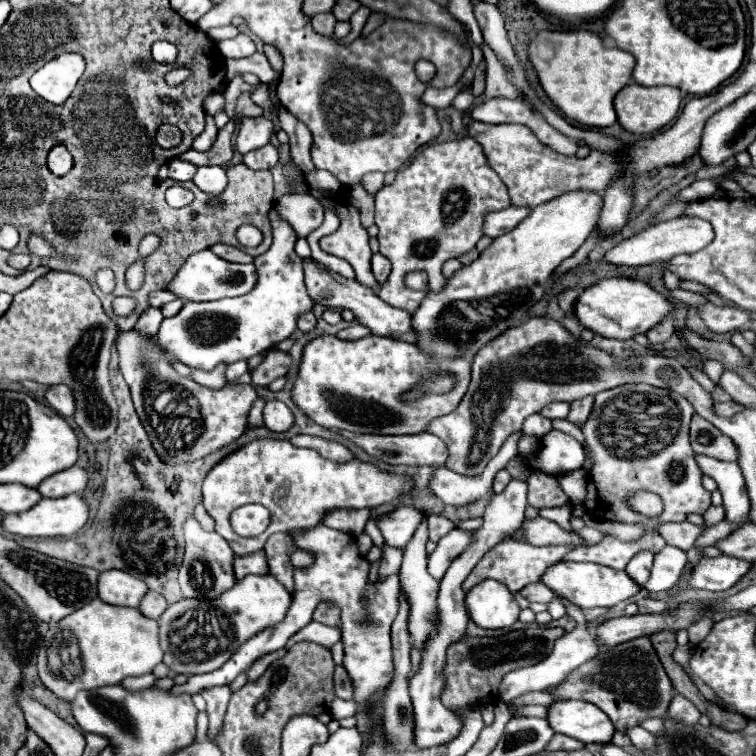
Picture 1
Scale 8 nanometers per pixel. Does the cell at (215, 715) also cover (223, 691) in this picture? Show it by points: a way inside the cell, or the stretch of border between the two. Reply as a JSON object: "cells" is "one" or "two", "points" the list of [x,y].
{"cells":"one","points":[[218,716]]}

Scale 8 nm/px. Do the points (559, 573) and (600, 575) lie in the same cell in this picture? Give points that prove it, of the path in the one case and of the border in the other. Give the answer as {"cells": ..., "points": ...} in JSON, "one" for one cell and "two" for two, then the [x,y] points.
{"cells":"one","points":[[580,580]]}

